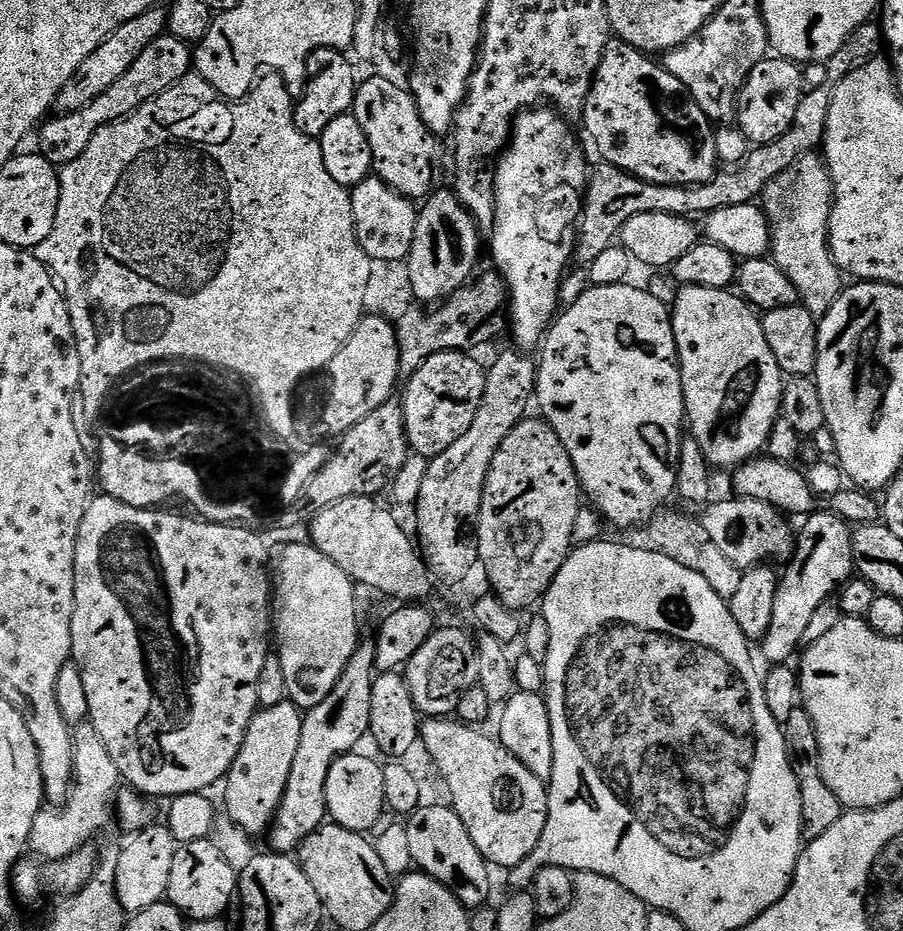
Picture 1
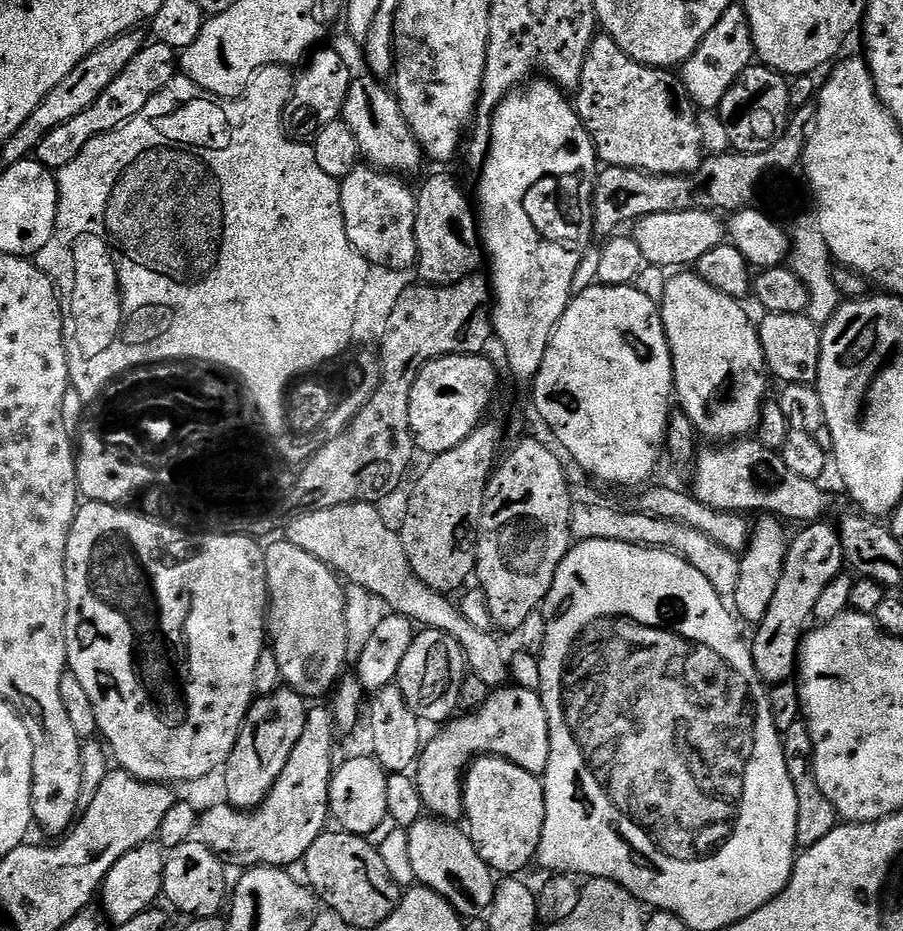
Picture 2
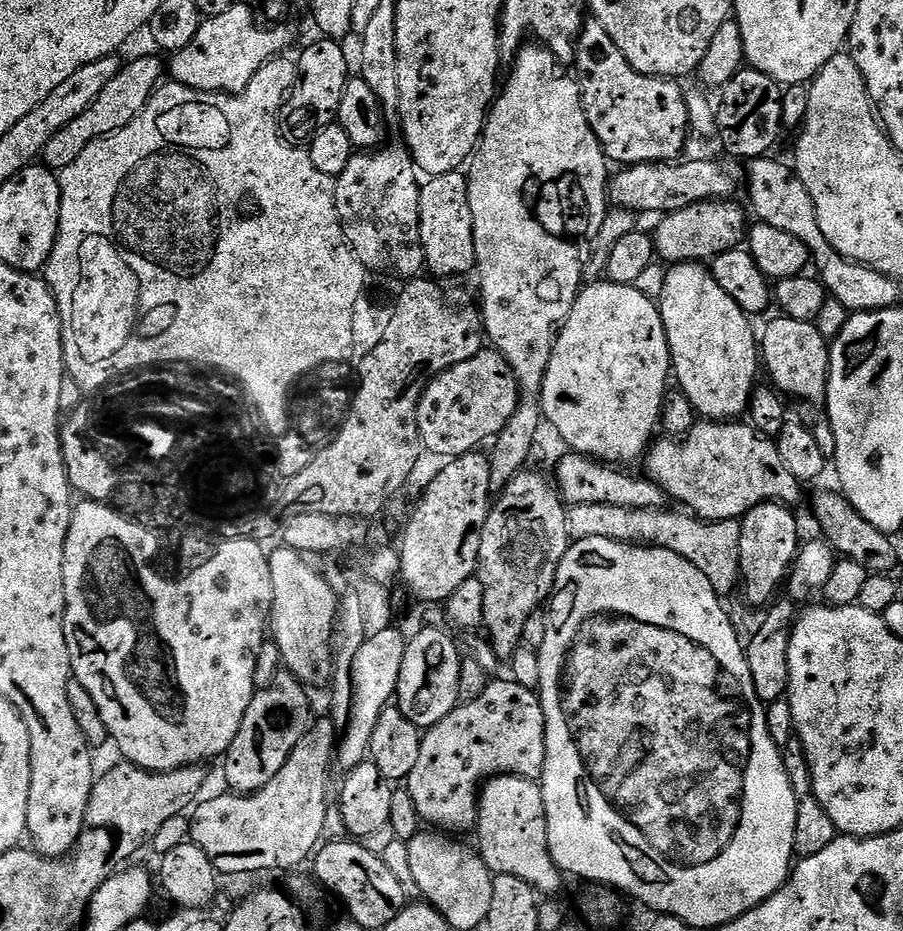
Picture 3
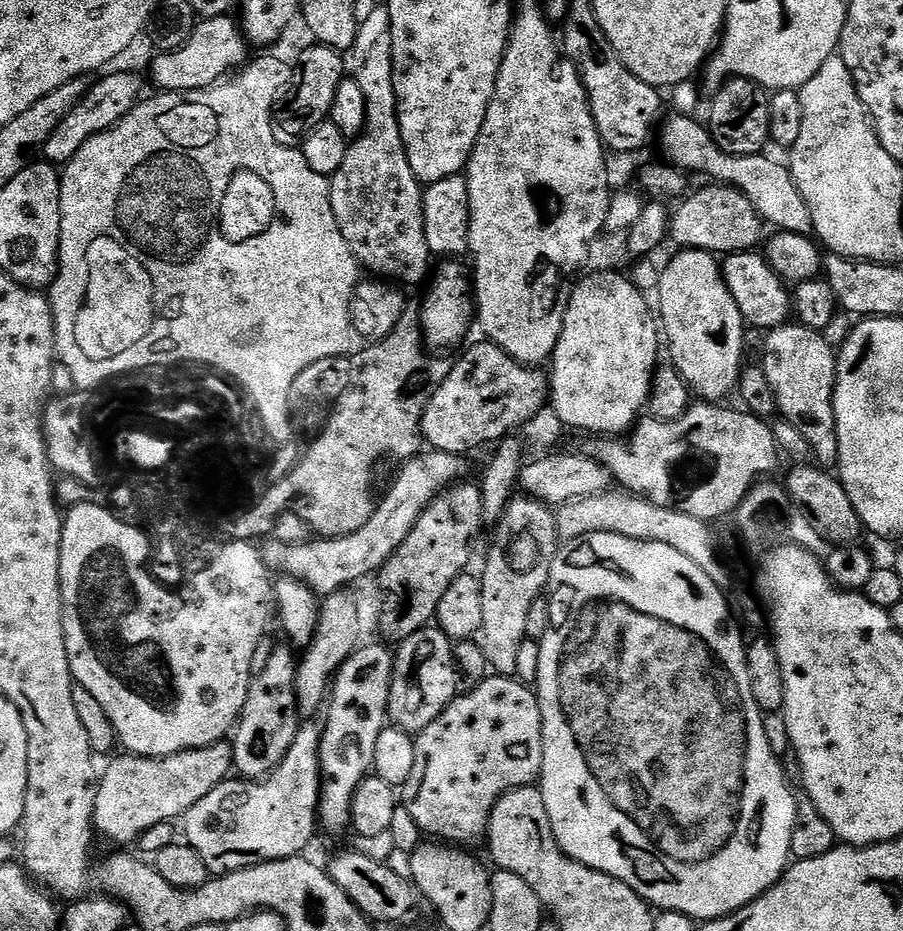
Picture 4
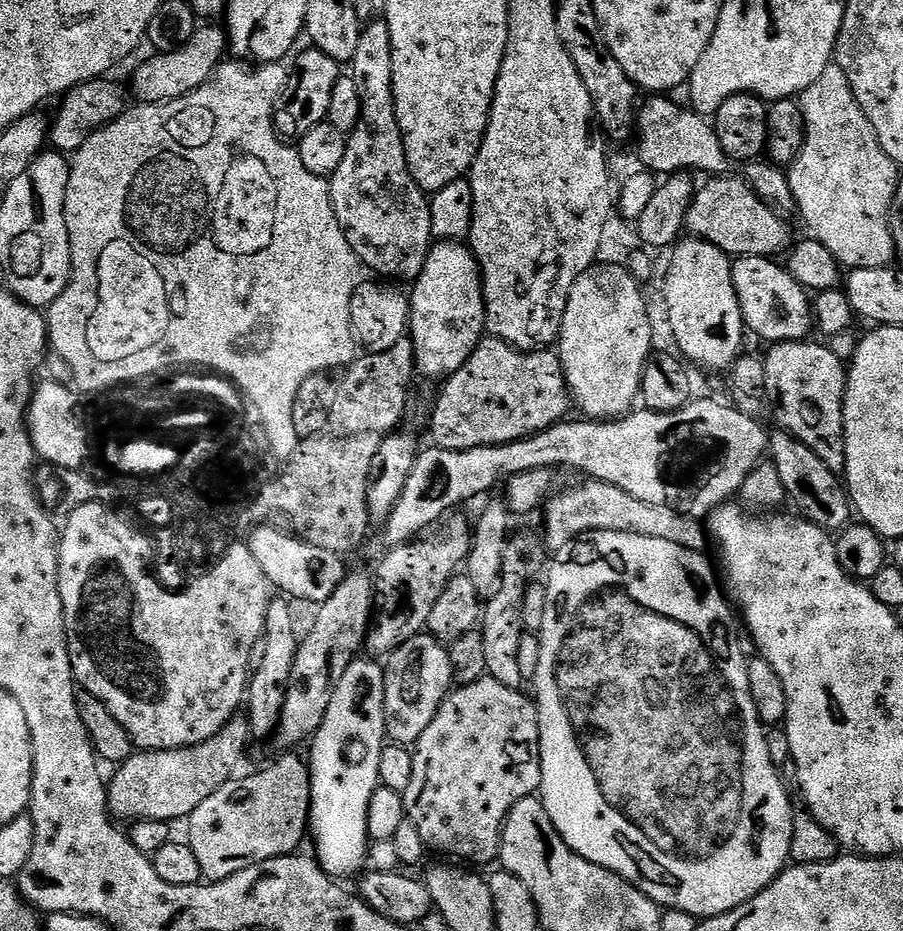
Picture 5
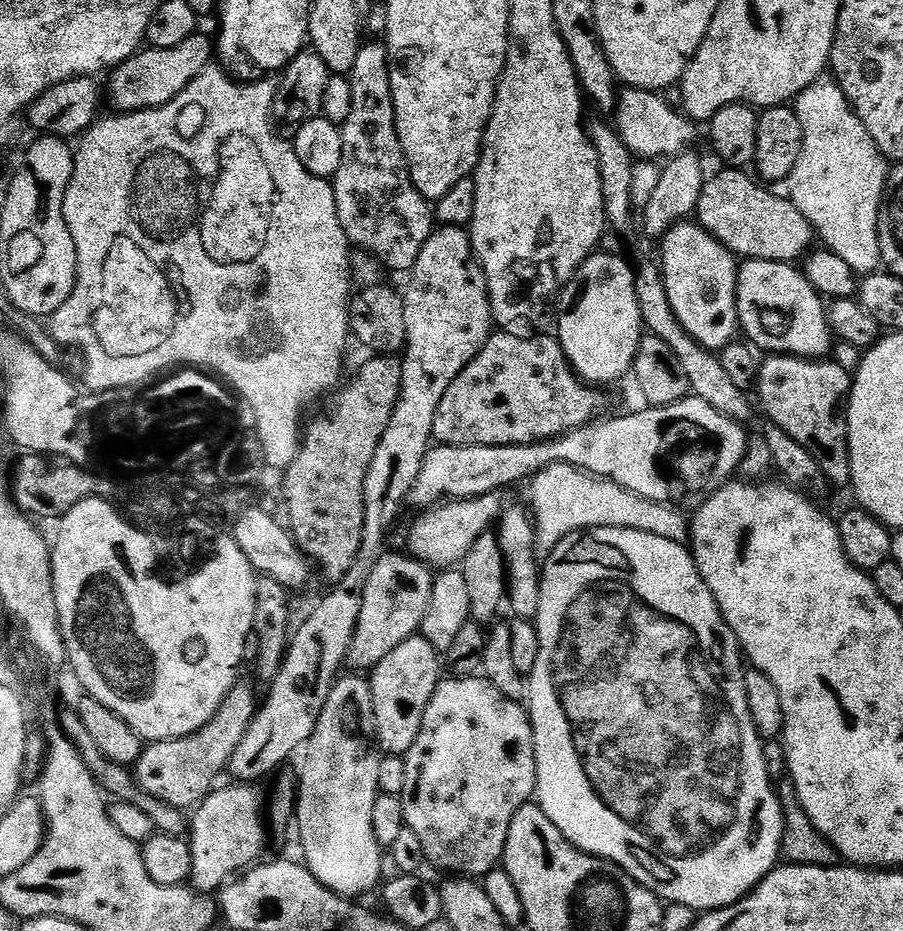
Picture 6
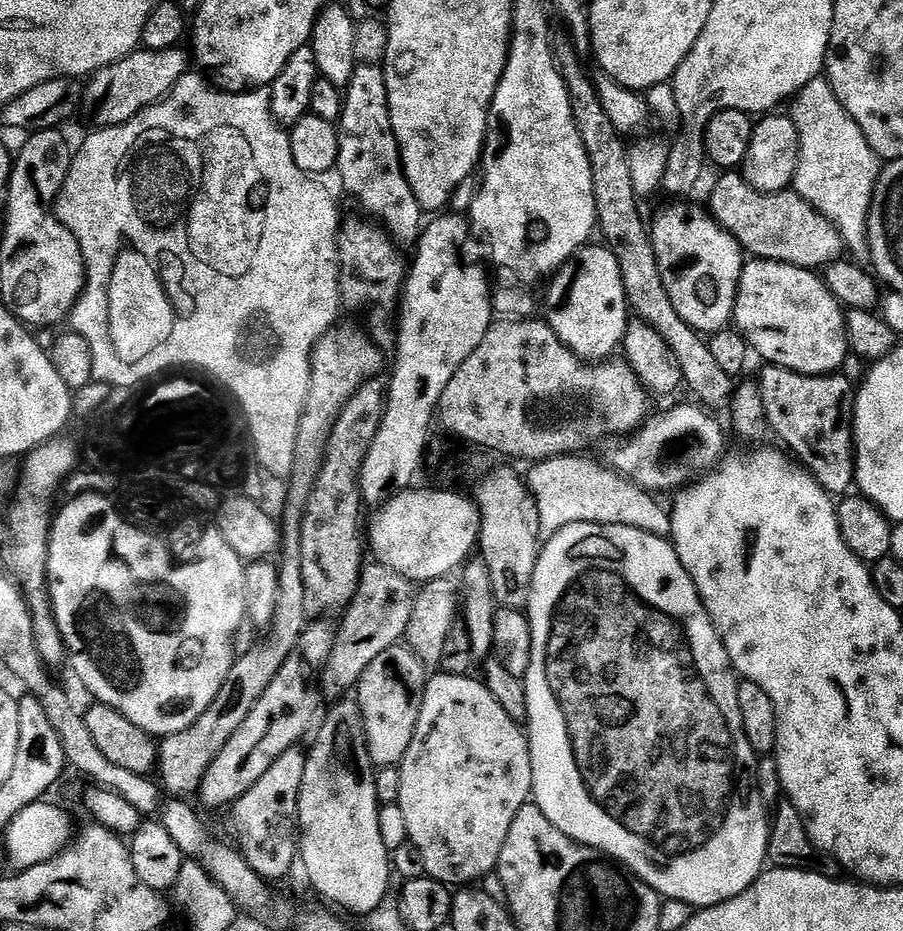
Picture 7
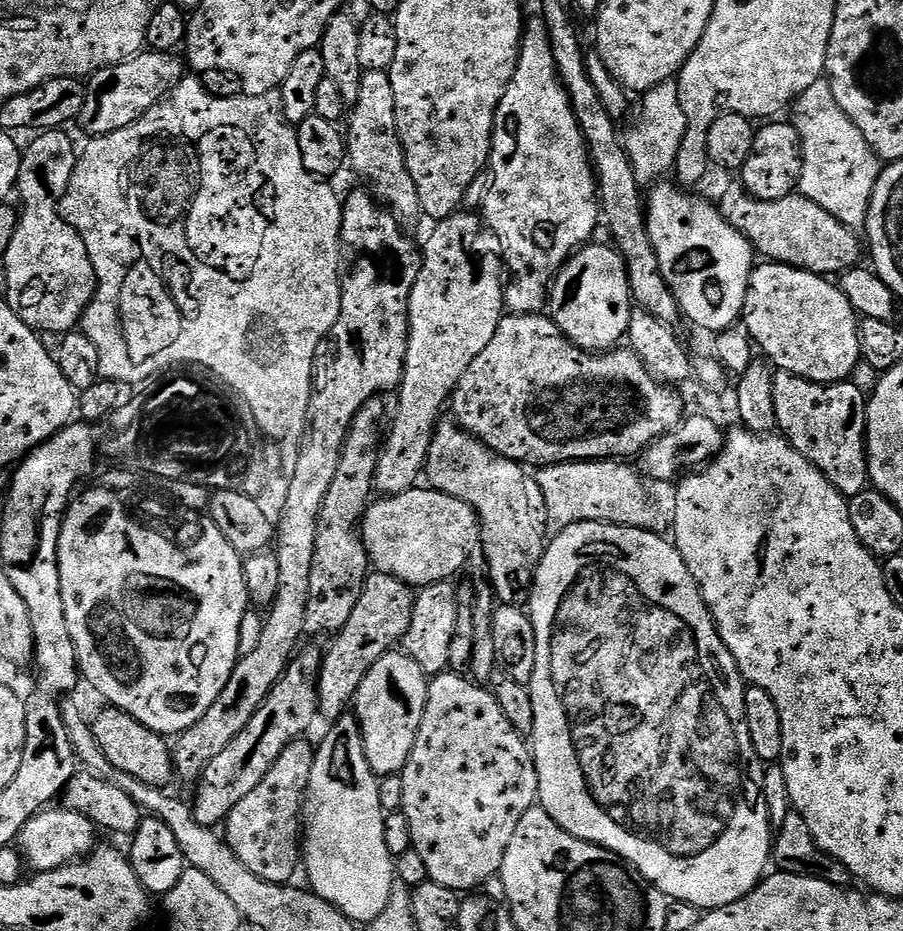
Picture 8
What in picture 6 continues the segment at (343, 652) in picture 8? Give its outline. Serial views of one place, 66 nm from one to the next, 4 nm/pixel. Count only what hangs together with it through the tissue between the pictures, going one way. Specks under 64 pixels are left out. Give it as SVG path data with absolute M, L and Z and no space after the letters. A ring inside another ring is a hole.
M385 554L378 566L370 570L370 578L362 594L362 614L358 616L358 626L348 647L346 664L349 669L375 668L386 654L390 654L390 650L402 646L402 642L421 631L431 602L434 572L429 565L411 555L403 555Z

